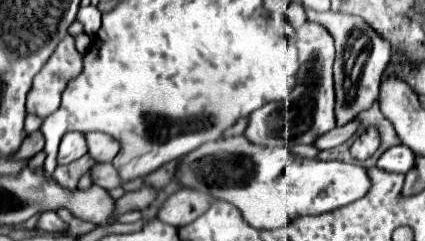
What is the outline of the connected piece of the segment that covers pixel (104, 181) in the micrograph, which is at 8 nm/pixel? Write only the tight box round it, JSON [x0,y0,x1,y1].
[90,163,120,189]

